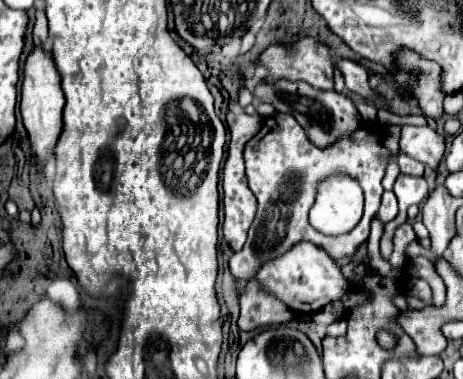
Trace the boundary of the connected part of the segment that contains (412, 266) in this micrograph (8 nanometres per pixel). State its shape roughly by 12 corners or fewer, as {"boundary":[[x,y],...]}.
{"boundary":[[427,257],[409,261],[409,273],[433,289],[433,305],[445,303],[445,283]]}

